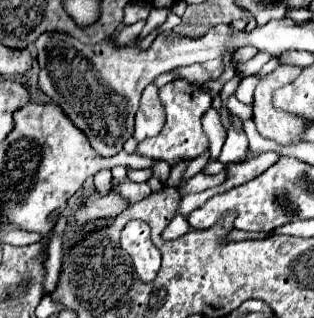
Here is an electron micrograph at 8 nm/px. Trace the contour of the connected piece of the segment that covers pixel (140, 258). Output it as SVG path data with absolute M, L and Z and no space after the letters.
M141 220L129 222L121 232L121 248L133 258L139 280L143 284L153 282L161 268L161 253L149 238L149 226Z

